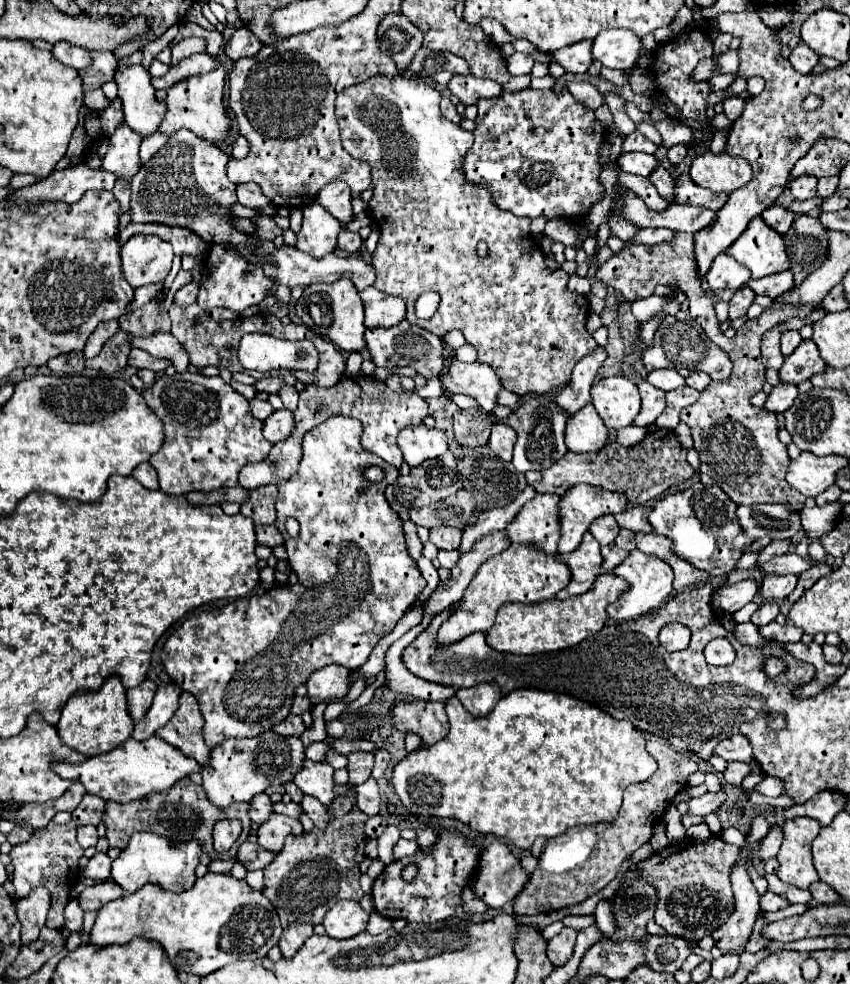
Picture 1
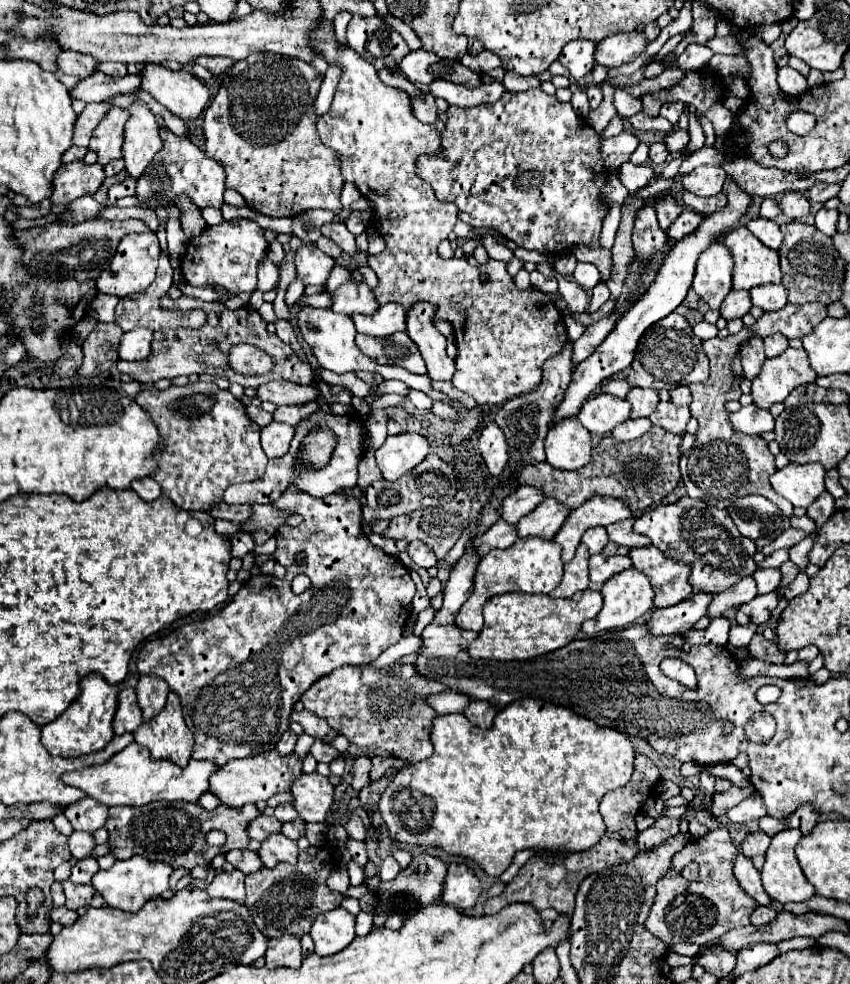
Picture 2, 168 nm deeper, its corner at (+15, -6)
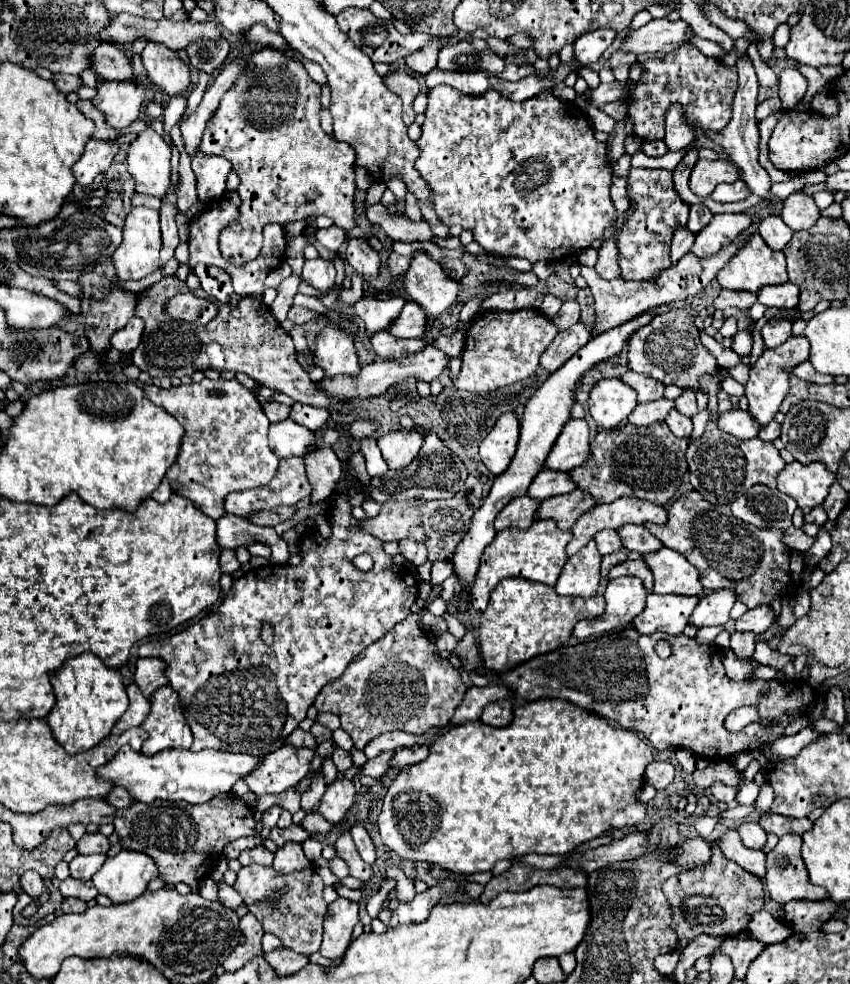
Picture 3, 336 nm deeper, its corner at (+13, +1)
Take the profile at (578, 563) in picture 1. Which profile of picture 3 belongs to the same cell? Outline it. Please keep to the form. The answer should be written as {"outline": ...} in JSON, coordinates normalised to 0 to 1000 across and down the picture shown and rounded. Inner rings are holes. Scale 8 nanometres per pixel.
{"outline":[[[695,549],[688,557],[684,557],[676,565],[667,569],[653,593],[653,602],[660,606],[684,606],[684,608],[700,606],[702,593],[707,589],[705,573],[707,563],[702,561],[700,551]]]}

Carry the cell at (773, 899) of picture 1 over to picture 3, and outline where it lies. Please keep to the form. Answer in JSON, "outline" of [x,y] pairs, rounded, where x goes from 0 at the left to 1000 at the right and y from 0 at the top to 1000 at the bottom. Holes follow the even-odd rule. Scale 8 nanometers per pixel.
{"outline":[[[893,925],[893,927],[888,927],[888,931],[884,931],[881,945],[886,947],[884,951],[888,955],[895,955],[900,959],[914,959],[931,951],[931,949],[926,949],[926,943],[916,935],[912,935],[909,929],[902,925]]]}

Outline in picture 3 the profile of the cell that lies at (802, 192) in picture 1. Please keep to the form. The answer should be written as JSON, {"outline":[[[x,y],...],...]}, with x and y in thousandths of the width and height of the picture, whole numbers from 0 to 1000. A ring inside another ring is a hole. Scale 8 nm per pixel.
{"outline":[[[935,195],[935,197],[926,199],[921,205],[919,222],[935,236],[945,234],[945,232],[954,232],[954,228],[959,228],[959,224],[964,220],[966,217],[964,217],[959,203],[947,195]]]}

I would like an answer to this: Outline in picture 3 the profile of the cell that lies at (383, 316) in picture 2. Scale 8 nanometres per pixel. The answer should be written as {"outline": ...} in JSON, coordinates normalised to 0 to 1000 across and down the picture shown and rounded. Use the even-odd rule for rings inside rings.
{"outline":[[[476,307],[469,325],[465,325],[465,329],[460,329],[455,335],[469,343],[495,343],[500,337],[498,315],[488,307]]]}

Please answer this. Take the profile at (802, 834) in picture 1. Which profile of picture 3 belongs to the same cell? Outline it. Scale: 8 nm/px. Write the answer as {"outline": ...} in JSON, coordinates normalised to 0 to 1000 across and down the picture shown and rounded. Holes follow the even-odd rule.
{"outline":[[[924,848],[916,858],[902,868],[902,904],[914,919],[926,919],[928,915],[968,915],[973,904],[954,898],[949,882],[942,874],[942,850]]]}

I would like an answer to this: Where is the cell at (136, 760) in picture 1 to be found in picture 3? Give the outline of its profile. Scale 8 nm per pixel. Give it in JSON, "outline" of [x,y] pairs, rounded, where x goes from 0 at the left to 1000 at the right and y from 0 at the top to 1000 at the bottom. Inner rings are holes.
{"outline":[[[145,758],[133,772],[114,780],[114,789],[131,793],[135,799],[147,801],[164,815],[189,813],[218,813],[225,817],[246,815],[251,809],[260,805],[269,805],[279,793],[284,793],[291,785],[302,778],[305,770],[293,766],[274,766],[265,762],[215,762],[201,760],[192,762],[182,768],[171,768],[168,764],[159,764],[154,758]]]}

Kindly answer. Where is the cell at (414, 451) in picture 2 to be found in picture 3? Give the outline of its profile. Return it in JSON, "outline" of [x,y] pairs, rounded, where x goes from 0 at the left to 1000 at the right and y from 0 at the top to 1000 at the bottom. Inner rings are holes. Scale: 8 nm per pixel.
{"outline":[[[460,437],[444,447],[444,453],[460,478],[472,478],[493,461],[500,443],[493,439]]]}

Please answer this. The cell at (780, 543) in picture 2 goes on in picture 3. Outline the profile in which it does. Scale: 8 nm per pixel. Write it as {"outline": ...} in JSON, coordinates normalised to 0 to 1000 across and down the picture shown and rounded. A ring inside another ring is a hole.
{"outline":[[[966,514],[956,516],[949,524],[947,524],[947,530],[949,533],[961,533],[961,535],[968,535],[973,530],[973,524],[971,524],[971,518]]]}

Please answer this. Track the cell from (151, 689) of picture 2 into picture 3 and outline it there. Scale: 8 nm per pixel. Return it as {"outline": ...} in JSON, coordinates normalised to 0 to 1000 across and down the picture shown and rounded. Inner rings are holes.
{"outline":[[[164,669],[161,671],[159,695],[166,699],[168,707],[178,709],[185,699],[199,695],[192,679],[194,679],[194,673],[187,669]]]}

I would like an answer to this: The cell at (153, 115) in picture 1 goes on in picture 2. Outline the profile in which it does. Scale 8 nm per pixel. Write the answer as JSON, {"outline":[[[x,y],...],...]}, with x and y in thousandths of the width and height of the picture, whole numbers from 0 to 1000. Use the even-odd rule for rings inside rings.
{"outline":[[[156,105],[149,113],[154,119],[147,127],[145,164],[149,178],[161,182],[178,168],[180,160],[192,151],[192,143],[187,139],[185,121],[171,105]]]}

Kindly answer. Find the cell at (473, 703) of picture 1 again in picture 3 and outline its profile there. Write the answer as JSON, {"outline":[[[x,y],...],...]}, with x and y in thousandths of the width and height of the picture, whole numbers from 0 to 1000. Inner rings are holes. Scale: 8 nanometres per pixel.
{"outline":[[[585,711],[573,715],[566,726],[566,734],[573,738],[596,738],[604,732],[604,717],[601,711]]]}

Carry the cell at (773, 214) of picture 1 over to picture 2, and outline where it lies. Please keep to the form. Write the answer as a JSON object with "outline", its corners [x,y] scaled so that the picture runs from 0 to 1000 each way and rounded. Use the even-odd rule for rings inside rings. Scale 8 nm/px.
{"outline":[[[891,221],[886,225],[879,227],[879,233],[898,247],[902,249],[905,253],[916,253],[919,251],[919,245],[921,245],[921,237],[916,233],[916,229],[907,223],[898,223],[898,221]]]}

